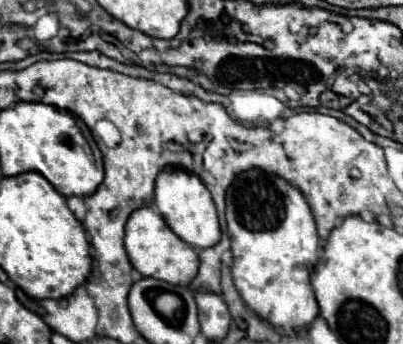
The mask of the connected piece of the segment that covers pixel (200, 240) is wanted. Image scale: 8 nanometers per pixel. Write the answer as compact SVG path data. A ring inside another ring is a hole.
M165 168L159 172L155 180L155 196L153 196L155 208L165 216L169 228L181 238L187 240L191 246L209 248L215 246L221 238L217 210L211 198L211 192L201 182L199 176L183 170L183 168Z

